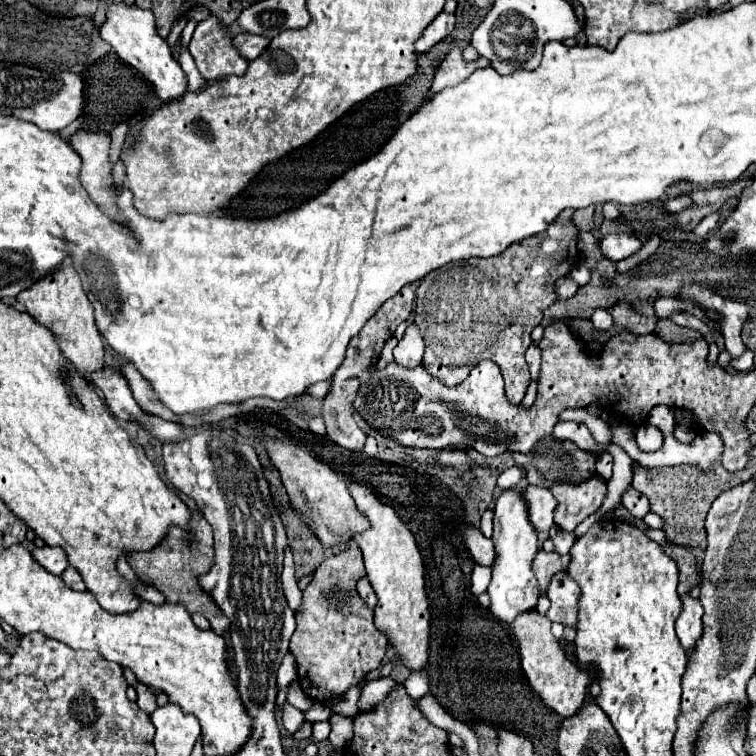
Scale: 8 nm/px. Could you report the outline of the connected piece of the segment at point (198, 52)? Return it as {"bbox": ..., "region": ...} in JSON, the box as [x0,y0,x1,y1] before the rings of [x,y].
{"bbox":[189,15,249,81],"region":[[[209,15],[197,25],[189,51],[199,73],[207,81],[219,81],[223,77],[243,75],[247,71],[249,59],[233,47],[233,35],[215,15]]]}

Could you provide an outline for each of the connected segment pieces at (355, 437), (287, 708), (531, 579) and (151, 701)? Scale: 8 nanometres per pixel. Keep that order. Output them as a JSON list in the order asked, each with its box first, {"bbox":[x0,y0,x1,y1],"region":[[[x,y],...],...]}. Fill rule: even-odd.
[{"bbox":[323,285,415,451],"region":[[[407,285],[403,287],[403,291],[399,291],[397,297],[391,297],[379,311],[377,315],[365,323],[365,327],[359,331],[359,335],[355,335],[347,347],[347,357],[343,361],[343,365],[337,369],[337,373],[333,375],[333,385],[329,395],[323,401],[323,421],[327,425],[327,435],[331,441],[335,441],[339,447],[345,447],[349,451],[363,451],[365,439],[367,435],[357,427],[357,423],[353,421],[353,407],[351,407],[351,399],[355,399],[355,389],[359,389],[361,383],[367,383],[367,379],[371,377],[371,371],[377,367],[377,359],[379,353],[385,345],[387,339],[393,337],[395,329],[399,323],[407,321],[411,311],[413,311],[413,299],[415,299],[415,291]]]},{"bbox":[283,703,305,733],"region":[[[289,703],[283,705],[283,725],[285,725],[287,731],[291,731],[291,733],[297,731],[303,721],[305,721],[305,715],[303,715],[299,709],[295,709],[295,707],[289,705]]]},{"bbox":[487,489,539,623],"region":[[[507,489],[501,493],[495,505],[495,519],[493,519],[493,543],[495,543],[495,563],[493,563],[493,579],[487,589],[491,595],[491,613],[505,623],[513,623],[513,619],[523,613],[531,611],[537,605],[539,593],[537,593],[537,577],[531,569],[531,563],[539,551],[537,545],[537,531],[529,521],[527,503],[523,497],[523,491],[519,489]]]},{"bbox":[133,683,157,715],"region":[[[135,683],[133,685],[133,689],[137,691],[137,705],[139,705],[139,709],[141,711],[145,711],[147,715],[151,715],[155,709],[157,709],[157,703],[155,703],[155,695],[149,691],[149,687],[147,685],[143,685],[143,683]]]}]

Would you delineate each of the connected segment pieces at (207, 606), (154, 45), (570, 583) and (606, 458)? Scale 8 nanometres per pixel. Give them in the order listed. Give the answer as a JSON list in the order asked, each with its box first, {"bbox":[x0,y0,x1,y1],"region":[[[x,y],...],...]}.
[{"bbox":[129,513,229,635],"region":[[[193,513],[191,517],[191,531],[195,535],[193,543],[187,543],[185,531],[177,531],[177,527],[173,527],[169,531],[169,537],[165,539],[163,545],[155,547],[155,551],[149,553],[135,553],[129,555],[129,565],[133,567],[133,571],[145,579],[147,583],[151,583],[155,589],[159,589],[167,599],[167,603],[181,603],[189,613],[201,613],[209,623],[211,629],[217,635],[223,635],[229,629],[229,619],[219,611],[219,607],[215,605],[215,601],[211,599],[211,595],[207,591],[201,589],[199,585],[199,577],[209,573],[211,565],[213,565],[213,531],[209,527],[209,523],[205,521],[205,517],[201,513]]]},{"bbox":[101,1,187,103],"region":[[[109,1],[107,19],[101,27],[101,37],[115,49],[115,53],[135,67],[155,89],[157,97],[163,103],[169,103],[173,99],[181,99],[187,91],[187,77],[181,69],[181,65],[171,57],[171,49],[165,39],[157,35],[155,29],[155,17],[147,9],[137,9],[135,5],[123,5]]]},{"bbox":[547,573,579,627],"region":[[[555,573],[549,589],[547,589],[547,597],[551,601],[551,609],[547,613],[547,617],[551,621],[559,621],[565,627],[573,627],[577,625],[577,611],[579,611],[579,585],[567,575],[567,573]]]},{"bbox":[597,455,613,481],"region":[[[601,455],[599,459],[597,459],[597,475],[599,477],[603,477],[605,481],[609,481],[611,479],[611,467],[613,467],[613,457],[611,455]]]}]

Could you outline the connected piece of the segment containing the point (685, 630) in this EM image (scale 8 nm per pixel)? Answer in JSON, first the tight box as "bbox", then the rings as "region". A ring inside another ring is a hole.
{"bbox":[677,593,703,651],"region":[[[689,593],[679,595],[681,597],[681,613],[677,617],[677,637],[681,645],[691,651],[695,647],[695,641],[701,635],[701,617],[703,617],[703,607],[697,599],[693,599]]]}

